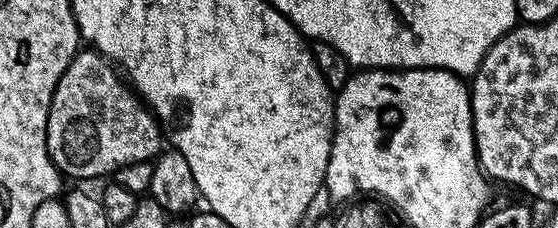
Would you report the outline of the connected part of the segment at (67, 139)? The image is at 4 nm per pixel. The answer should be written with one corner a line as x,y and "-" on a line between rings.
90,47
76,53
53,91
47,120
47,150
60,174
68,178
114,175
129,163
158,157
159,141
161,126
155,114
128,88
120,70

